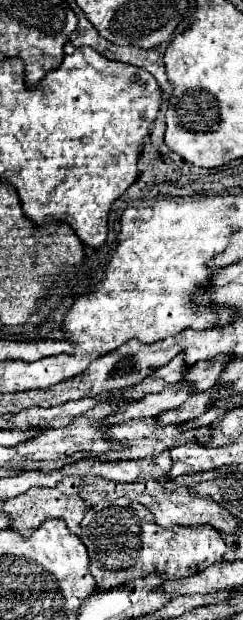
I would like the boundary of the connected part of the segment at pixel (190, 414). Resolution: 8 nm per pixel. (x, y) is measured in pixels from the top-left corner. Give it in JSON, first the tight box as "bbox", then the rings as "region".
{"bbox":[155,390,215,424],"region":[[[207,390],[207,392],[201,392],[201,394],[193,394],[189,400],[185,400],[181,406],[176,410],[167,410],[165,414],[159,414],[155,420],[159,424],[181,424],[181,422],[187,422],[187,420],[193,420],[197,416],[201,416],[207,408],[211,408],[211,400],[215,396],[215,390]]]}

